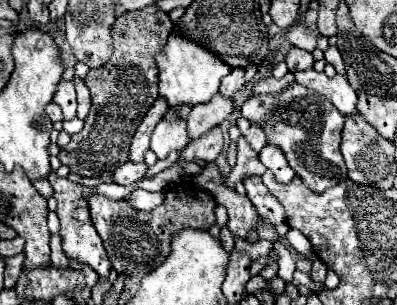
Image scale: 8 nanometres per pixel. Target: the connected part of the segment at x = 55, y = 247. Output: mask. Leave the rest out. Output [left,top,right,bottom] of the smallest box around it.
[50,234,70,270]

